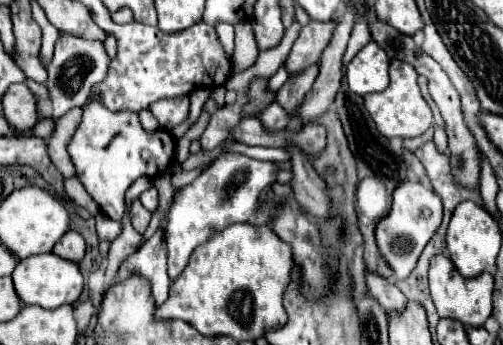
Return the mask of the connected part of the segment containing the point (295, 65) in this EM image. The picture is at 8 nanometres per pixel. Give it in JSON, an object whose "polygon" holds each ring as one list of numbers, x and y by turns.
{"polygon":[[310,20,308,26,300,30,298,40,292,46,292,52,286,60,286,68,290,74,302,72,304,68,318,62,322,56,324,46,330,42,330,34,334,34,334,20,330,22,316,22]]}

